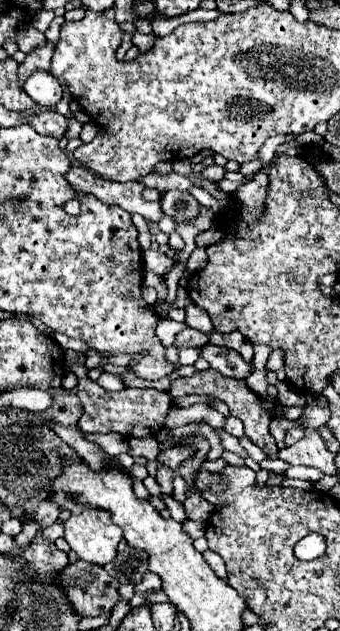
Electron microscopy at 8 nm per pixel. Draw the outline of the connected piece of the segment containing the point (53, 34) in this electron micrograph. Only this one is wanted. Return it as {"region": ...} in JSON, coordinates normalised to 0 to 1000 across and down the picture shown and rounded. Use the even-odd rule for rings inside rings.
{"region":[[[165,25],[150,35],[144,44],[132,51],[132,59],[141,65],[153,67],[165,71],[176,62],[176,44],[182,38],[191,35],[185,25]]]}

